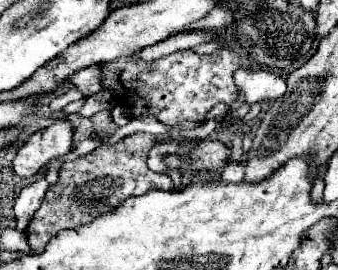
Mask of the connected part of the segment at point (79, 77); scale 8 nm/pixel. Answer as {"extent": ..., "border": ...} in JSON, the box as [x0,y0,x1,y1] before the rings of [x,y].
{"extent":[66,67,100,97],"border":[[[86,67],[86,69],[82,69],[82,71],[76,71],[70,79],[66,79],[66,81],[70,81],[74,87],[78,87],[80,91],[82,91],[82,95],[86,95],[86,97],[90,97],[90,95],[94,95],[94,93],[98,93],[100,91],[100,69],[96,69],[96,67]]]}

